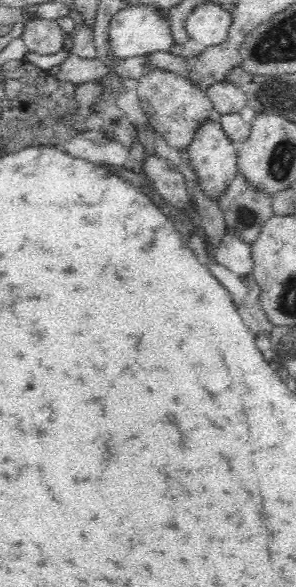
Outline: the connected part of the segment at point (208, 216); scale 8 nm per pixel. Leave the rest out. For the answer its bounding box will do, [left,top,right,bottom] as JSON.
[175,156,227,253]

